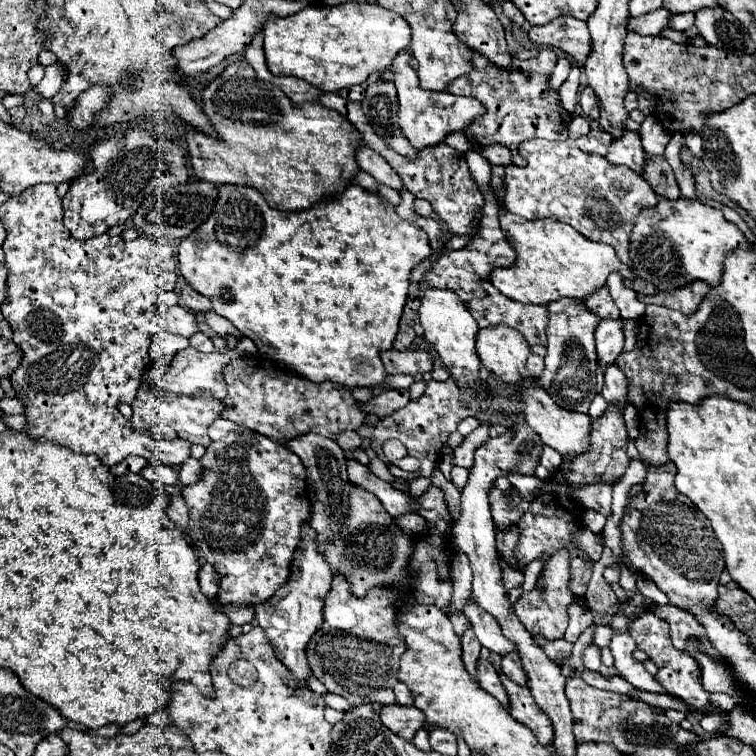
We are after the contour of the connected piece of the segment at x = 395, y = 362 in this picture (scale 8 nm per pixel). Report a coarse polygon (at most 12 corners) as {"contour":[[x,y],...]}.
{"contour":[[387,349],[387,373],[429,373],[435,357],[427,349]]}

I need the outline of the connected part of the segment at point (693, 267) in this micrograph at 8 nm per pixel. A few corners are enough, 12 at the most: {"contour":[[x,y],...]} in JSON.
{"contour":[[659,199],[631,233],[637,277],[717,285],[741,229],[695,199]]}

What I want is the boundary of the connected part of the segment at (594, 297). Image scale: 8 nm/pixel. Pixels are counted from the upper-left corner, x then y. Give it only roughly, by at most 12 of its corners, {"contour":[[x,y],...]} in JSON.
{"contour":[[603,285],[587,297],[587,307],[601,319],[617,319],[619,309]]}

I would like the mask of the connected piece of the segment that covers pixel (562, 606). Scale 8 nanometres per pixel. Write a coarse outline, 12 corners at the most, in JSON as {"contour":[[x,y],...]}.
{"contour":[[555,551],[515,603],[527,631],[561,639],[575,603],[571,553]]}

